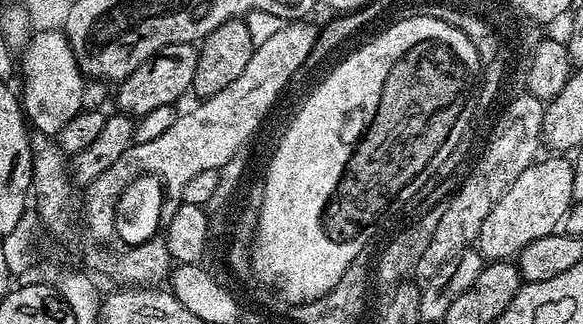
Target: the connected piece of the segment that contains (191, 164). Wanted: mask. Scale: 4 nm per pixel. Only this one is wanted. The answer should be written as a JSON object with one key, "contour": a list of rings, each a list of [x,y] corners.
{"contour":[[[285,22],[278,34],[273,34],[267,42],[256,45],[254,54],[247,64],[246,70],[230,82],[226,89],[218,94],[205,97],[198,106],[184,113],[179,113],[173,126],[159,138],[151,142],[134,142],[126,148],[125,153],[114,162],[120,164],[120,172],[128,168],[124,160],[128,160],[128,152],[132,152],[132,168],[136,172],[124,172],[124,184],[120,188],[124,191],[132,181],[143,174],[156,175],[162,181],[165,192],[161,208],[161,223],[166,224],[174,218],[174,212],[183,199],[187,182],[204,170],[219,171],[230,158],[239,155],[249,144],[280,94],[285,93],[290,78],[306,62],[310,50],[316,41],[317,25],[312,22]]]}

